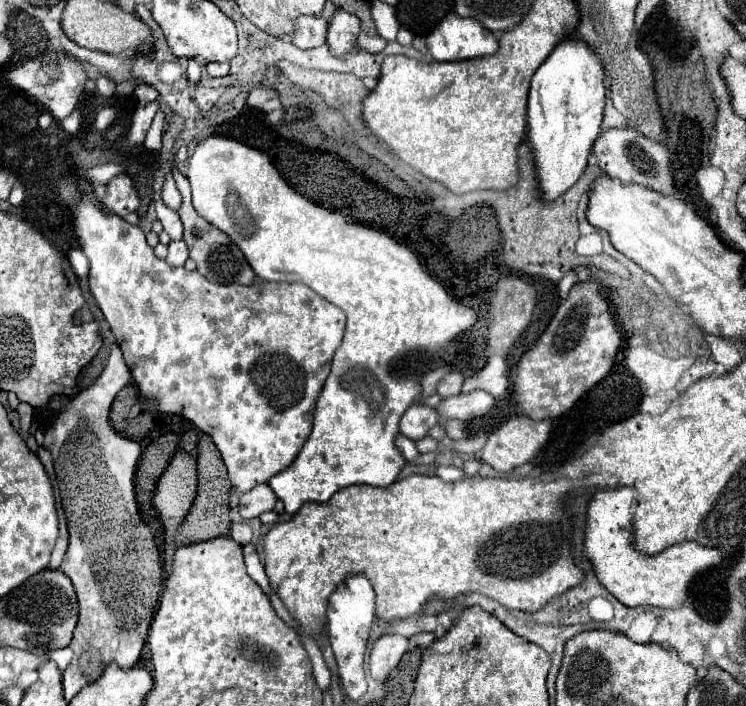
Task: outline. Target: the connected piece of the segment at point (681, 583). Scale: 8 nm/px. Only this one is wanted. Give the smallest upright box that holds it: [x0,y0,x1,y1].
[584,486,726,608]

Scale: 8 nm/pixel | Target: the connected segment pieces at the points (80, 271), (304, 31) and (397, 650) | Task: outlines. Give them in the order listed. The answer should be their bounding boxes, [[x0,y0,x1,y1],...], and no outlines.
[[68,248,90,278],[292,16,328,48],[370,634,408,682]]

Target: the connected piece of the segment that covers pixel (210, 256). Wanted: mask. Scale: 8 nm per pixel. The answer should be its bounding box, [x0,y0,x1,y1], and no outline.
[174,170,256,284]

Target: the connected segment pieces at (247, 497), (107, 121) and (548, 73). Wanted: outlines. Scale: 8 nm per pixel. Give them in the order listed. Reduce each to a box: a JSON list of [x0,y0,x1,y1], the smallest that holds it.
[[238,484,276,520],[96,108,116,132],[528,36,606,202]]

